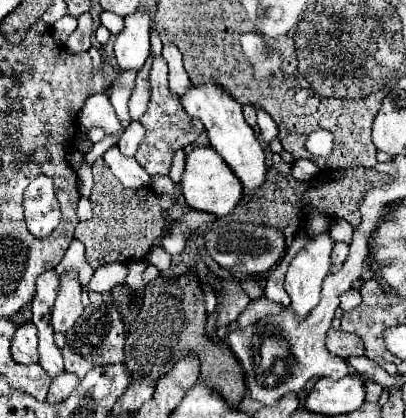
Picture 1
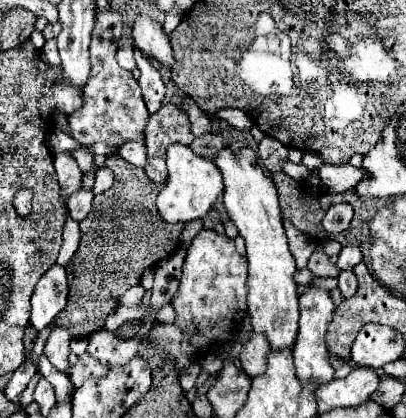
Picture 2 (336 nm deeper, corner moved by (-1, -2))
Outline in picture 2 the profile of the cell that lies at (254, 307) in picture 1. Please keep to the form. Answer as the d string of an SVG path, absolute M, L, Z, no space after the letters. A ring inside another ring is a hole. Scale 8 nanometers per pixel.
M252 332L252 338L244 344L244 348L240 352L242 368L250 378L264 374L268 352L270 352L270 346L266 342L266 336L260 332Z

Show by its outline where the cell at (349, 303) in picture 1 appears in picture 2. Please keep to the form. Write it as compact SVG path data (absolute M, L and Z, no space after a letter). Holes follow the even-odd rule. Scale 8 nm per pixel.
M340 272L338 276L338 288L342 292L342 298L350 298L358 290L358 280L354 272Z

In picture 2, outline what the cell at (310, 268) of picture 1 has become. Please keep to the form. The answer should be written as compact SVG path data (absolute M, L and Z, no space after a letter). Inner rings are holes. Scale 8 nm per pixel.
M310 286L310 290L300 296L300 328L298 328L298 338L292 348L292 354L294 354L296 374L302 384L308 384L312 380L318 384L328 384L334 380L334 368L330 364L328 348L326 348L326 330L328 330L334 310L336 310L336 306L330 300L328 290Z

